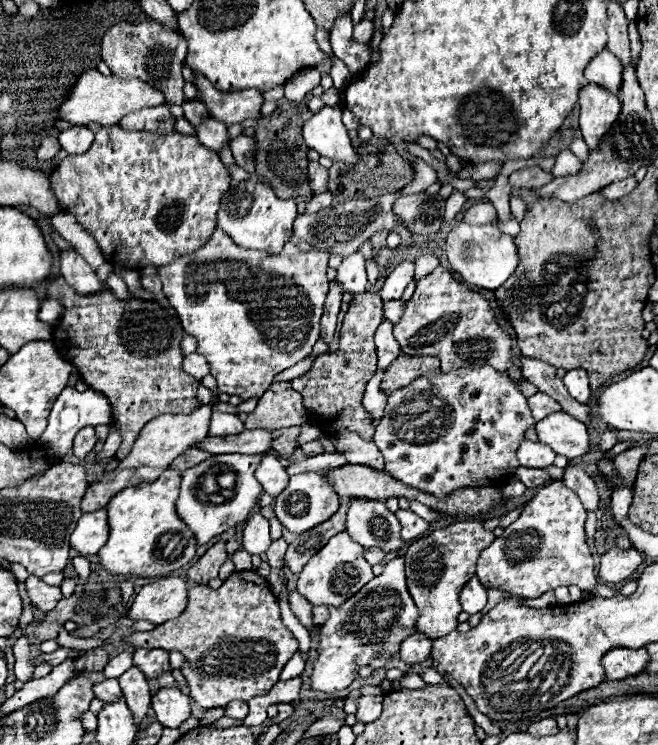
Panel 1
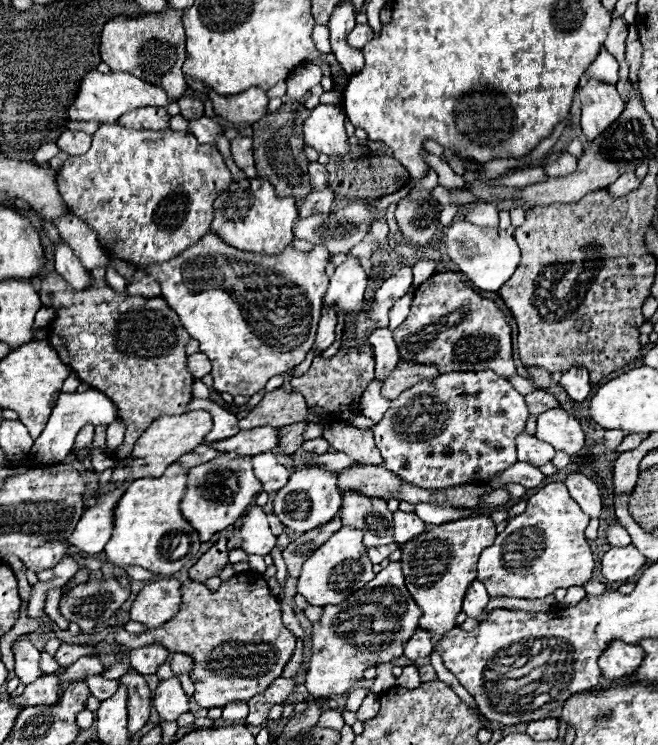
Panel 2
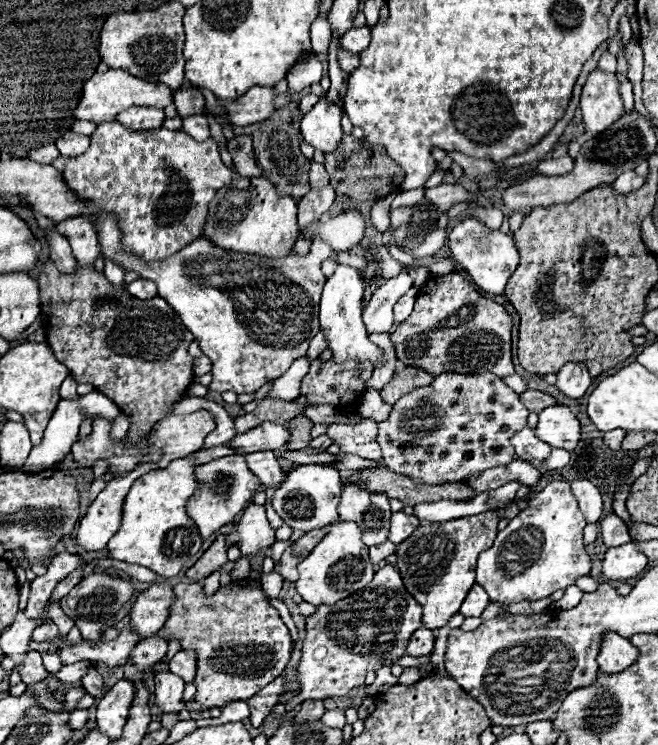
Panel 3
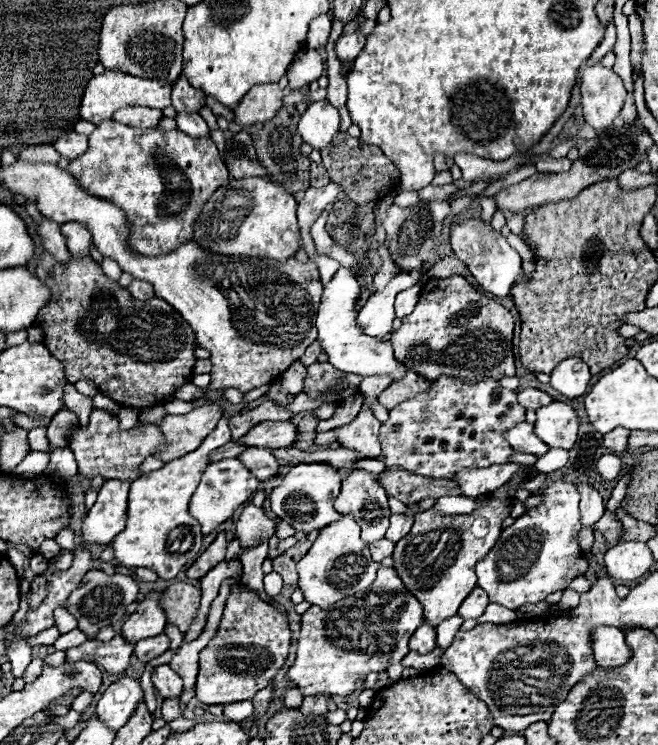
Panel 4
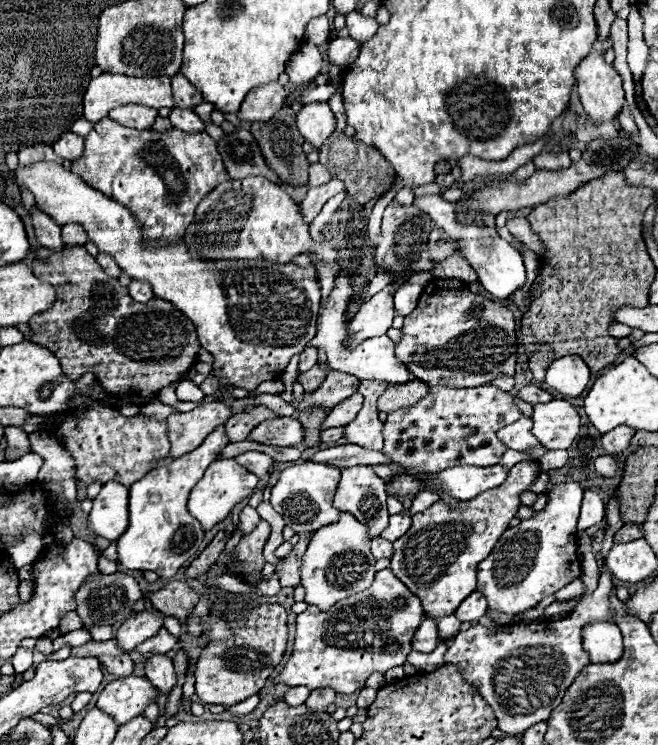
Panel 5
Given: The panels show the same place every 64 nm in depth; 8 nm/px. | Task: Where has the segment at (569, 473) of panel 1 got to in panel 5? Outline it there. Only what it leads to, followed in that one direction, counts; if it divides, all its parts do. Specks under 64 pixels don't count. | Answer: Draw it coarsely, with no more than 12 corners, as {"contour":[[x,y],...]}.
{"contour":[[584,490],[578,530],[604,518],[604,502],[592,490]]}

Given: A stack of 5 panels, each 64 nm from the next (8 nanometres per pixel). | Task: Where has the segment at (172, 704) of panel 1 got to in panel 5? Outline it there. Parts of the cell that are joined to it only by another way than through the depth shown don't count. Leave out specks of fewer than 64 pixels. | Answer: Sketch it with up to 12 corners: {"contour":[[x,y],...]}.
{"contour":[[166,656],[146,660],[146,678],[164,694],[176,686],[172,660]]}

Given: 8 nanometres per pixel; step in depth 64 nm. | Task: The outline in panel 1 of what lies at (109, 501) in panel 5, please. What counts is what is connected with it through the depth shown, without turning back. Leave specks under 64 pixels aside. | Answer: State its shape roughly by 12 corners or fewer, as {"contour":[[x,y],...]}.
{"contour":[[106,510],[82,514],[70,548],[96,554],[108,540]]}

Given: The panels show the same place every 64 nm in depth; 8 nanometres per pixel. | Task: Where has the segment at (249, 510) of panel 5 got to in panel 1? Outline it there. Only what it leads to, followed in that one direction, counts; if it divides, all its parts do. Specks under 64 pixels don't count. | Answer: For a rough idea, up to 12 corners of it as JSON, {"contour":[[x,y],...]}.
{"contour":[[260,512],[244,526],[244,550],[264,554],[272,544],[270,524]]}

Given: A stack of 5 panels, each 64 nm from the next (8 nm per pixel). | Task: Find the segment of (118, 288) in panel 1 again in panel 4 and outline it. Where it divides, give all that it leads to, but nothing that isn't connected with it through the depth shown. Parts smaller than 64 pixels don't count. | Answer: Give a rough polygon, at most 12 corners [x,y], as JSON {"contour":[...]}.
{"contour":[[104,258],[102,270],[110,280],[120,280],[122,268]]}

